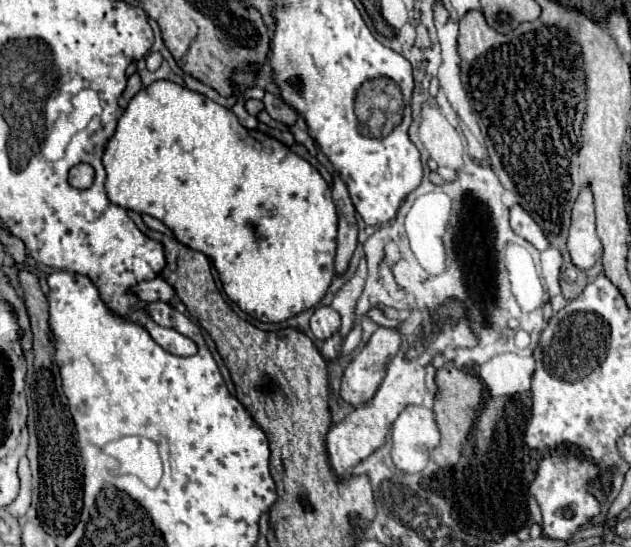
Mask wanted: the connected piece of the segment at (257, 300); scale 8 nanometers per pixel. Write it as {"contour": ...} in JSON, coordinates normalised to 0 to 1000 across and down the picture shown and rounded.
{"contour":[[[263,144],[244,148],[241,155],[222,163],[209,177],[203,196],[197,199],[193,214],[187,218],[184,243],[168,265],[168,280],[165,280],[162,294],[165,294],[165,309],[168,309],[165,342],[168,342],[171,364],[181,375],[190,375],[197,382],[209,382],[216,389],[235,389],[235,393],[254,400],[260,411],[266,411],[276,422],[279,437],[288,448],[323,463],[339,481],[345,503],[352,506],[352,525],[355,525],[358,539],[396,580],[403,580],[415,590],[444,590],[444,587],[475,576],[479,569],[501,561],[507,554],[507,547],[517,539],[517,532],[526,517],[526,506],[529,506],[532,411],[536,411],[536,393],[532,393],[532,378],[529,378],[520,335],[485,291],[469,283],[460,269],[453,269],[441,254],[425,250],[422,243],[403,239],[403,269],[399,269],[396,239],[377,225],[377,214],[365,199],[358,199],[358,196],[339,188],[336,181],[323,177],[320,170],[311,170],[282,152],[273,152]]]}

